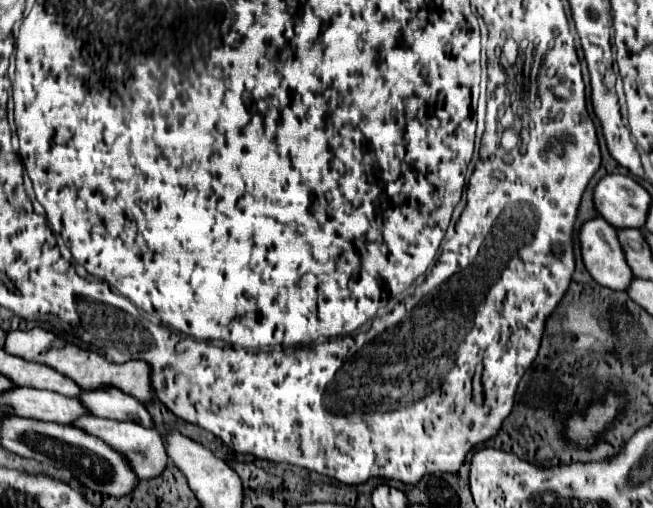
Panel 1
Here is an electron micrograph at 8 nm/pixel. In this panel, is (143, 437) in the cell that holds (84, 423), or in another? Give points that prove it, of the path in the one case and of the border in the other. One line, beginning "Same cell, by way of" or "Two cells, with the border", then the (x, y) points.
Same cell, by way of (114, 435)

